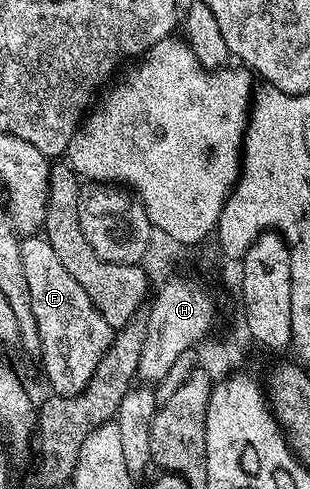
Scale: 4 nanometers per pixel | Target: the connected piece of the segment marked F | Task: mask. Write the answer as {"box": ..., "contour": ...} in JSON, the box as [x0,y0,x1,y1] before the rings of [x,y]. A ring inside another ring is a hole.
{"box":[21,234,115,395],"contour":[[[44,234],[24,236],[21,252],[27,293],[31,293],[31,313],[35,313],[39,329],[39,358],[53,386],[52,394],[77,395],[89,384],[99,361],[103,361],[107,349],[113,344],[115,329],[103,321],[91,297],[83,293],[83,285],[67,273],[67,268],[59,262],[59,256],[55,254],[55,249],[51,249]]]}

